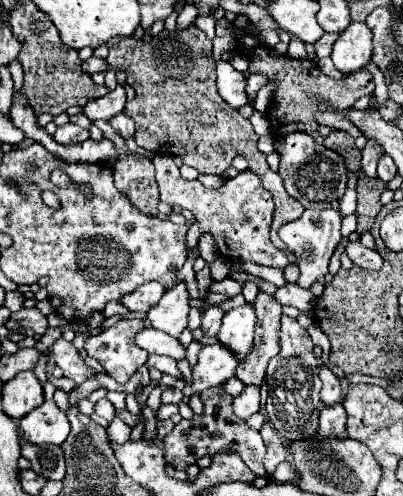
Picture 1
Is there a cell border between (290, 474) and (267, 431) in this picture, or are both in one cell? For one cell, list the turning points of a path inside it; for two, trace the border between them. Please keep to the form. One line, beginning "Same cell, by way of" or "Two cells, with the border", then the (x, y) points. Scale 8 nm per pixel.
Two cells, with the border (272, 480), (276, 468), (282, 462), (289, 460)

